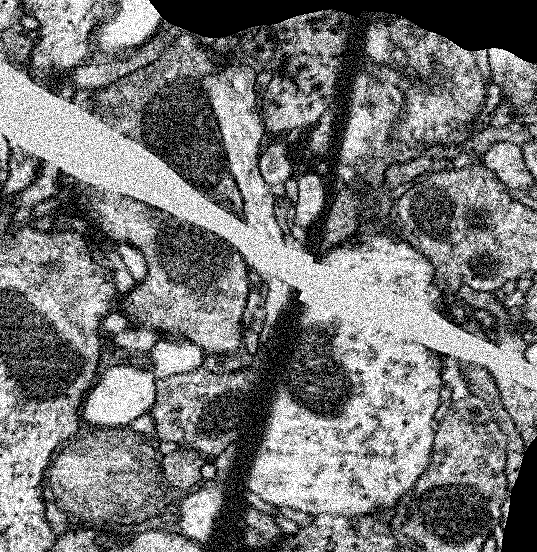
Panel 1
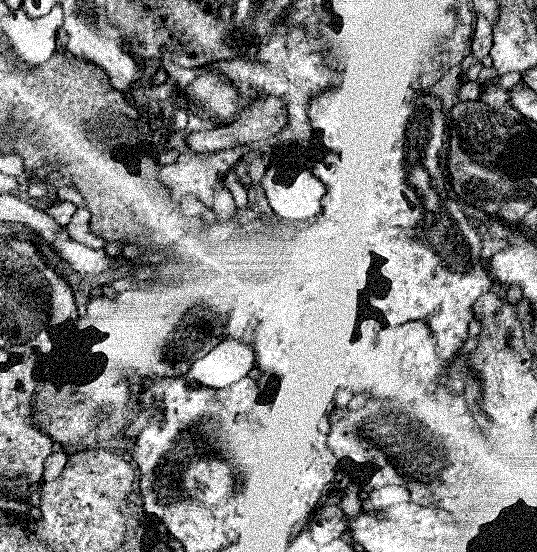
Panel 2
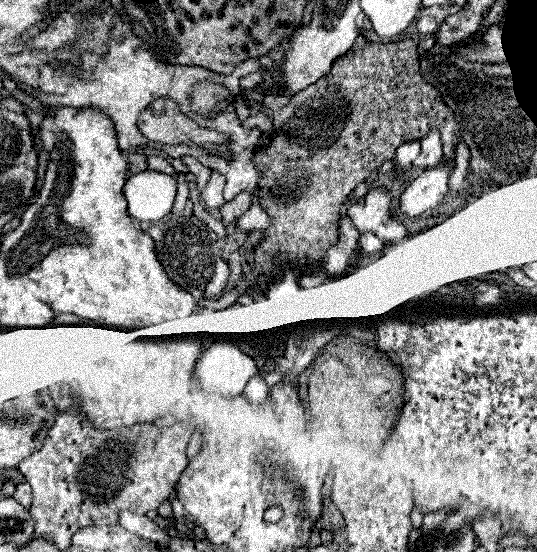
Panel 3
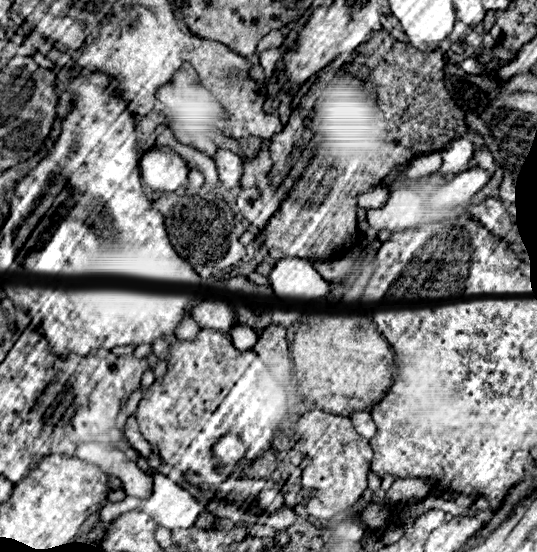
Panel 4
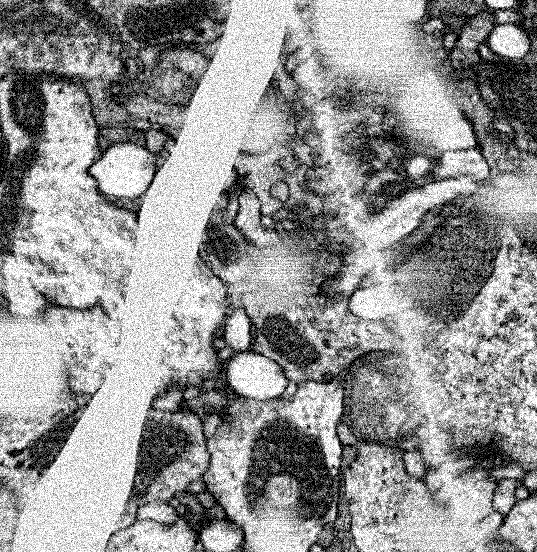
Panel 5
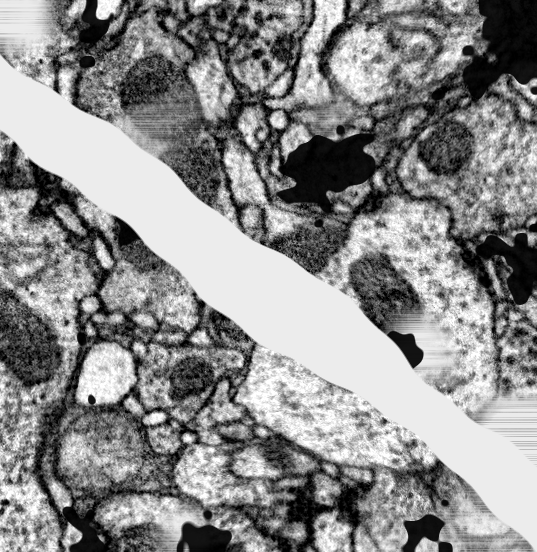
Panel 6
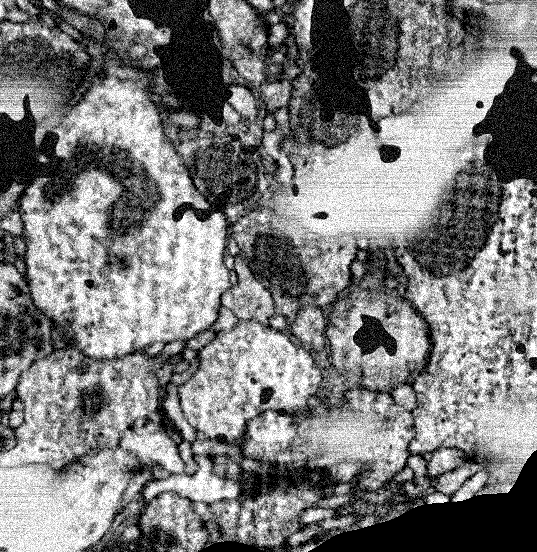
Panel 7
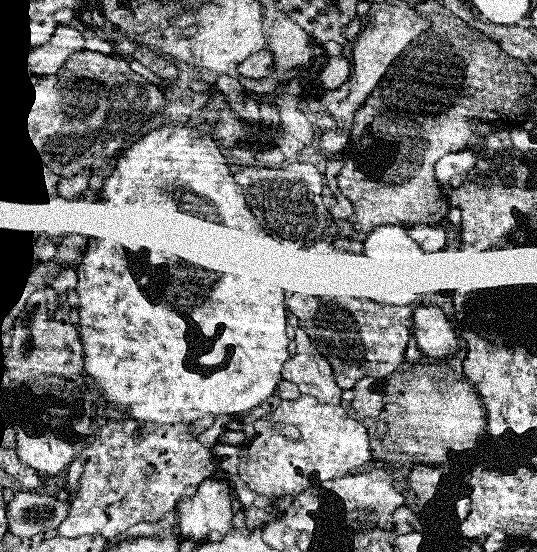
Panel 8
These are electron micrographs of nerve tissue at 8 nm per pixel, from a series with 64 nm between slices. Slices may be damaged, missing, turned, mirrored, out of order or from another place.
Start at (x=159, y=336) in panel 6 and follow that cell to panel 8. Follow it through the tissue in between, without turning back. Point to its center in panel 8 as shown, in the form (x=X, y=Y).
(x=355, y=247)

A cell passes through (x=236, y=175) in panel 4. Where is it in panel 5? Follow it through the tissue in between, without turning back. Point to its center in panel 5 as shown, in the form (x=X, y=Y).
(x=249, y=219)

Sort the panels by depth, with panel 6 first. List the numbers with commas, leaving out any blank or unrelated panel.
6, 1, 8, 7, 4, 3, 2, 5

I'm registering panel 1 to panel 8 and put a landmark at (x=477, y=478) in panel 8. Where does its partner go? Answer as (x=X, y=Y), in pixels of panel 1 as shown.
(x=44, y=530)

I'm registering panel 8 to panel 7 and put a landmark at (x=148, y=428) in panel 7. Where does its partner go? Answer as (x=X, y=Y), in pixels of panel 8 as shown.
(x=204, y=492)

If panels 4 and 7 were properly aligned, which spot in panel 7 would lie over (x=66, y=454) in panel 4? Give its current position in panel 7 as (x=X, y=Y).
(x=105, y=439)

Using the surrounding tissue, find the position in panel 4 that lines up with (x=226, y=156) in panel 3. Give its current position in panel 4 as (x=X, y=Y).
(x=246, y=141)

